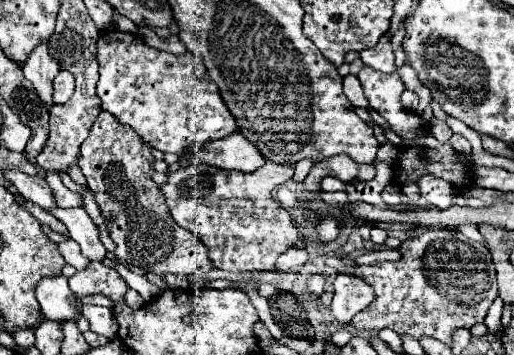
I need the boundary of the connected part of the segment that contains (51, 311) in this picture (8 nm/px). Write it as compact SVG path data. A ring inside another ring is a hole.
M45 277L37 285L37 301L41 305L41 313L51 321L75 321L79 315L77 299L69 289L67 277Z

